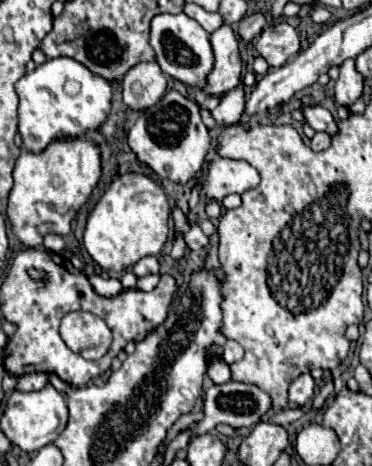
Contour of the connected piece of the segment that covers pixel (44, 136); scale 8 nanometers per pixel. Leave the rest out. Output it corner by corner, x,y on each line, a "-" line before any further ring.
56,57
48,59
46,63
38,65
34,71
26,73
18,83
16,83
16,95
20,99
18,105
18,133
22,135
24,147
28,151
42,151
50,141
54,139
64,139
64,137
80,137
88,129
100,127
100,123
108,117
110,113
110,99
112,99
112,85
94,73
90,73
84,65
70,57

